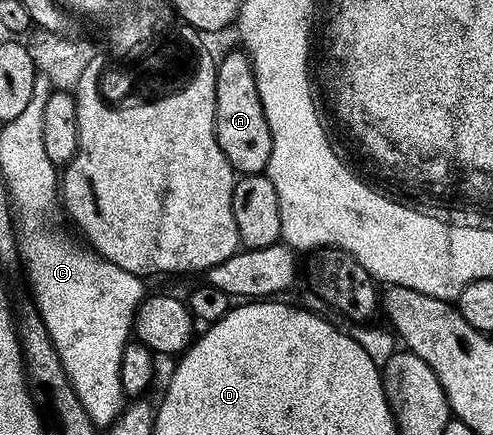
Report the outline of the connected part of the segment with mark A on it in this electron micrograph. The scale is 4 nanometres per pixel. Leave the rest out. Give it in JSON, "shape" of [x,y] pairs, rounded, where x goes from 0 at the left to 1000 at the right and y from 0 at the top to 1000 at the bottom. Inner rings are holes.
{"shape":[[[491,113],[467,117],[452,138],[440,143],[440,149],[434,262],[438,324],[454,361],[462,361],[469,384],[485,405],[529,402],[548,382],[552,306],[535,269],[535,241],[527,241],[515,152],[507,147],[505,126]]]}

